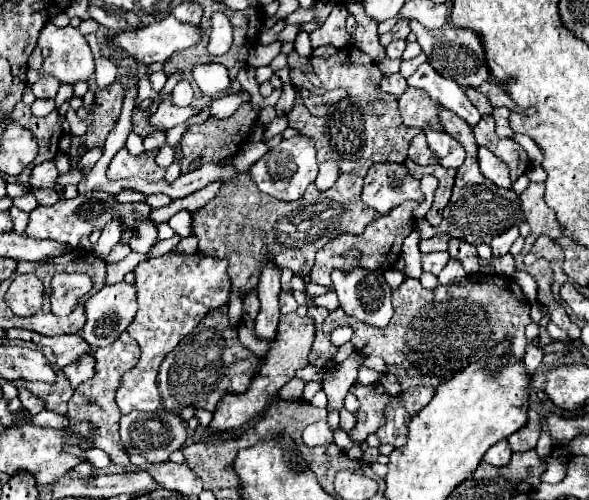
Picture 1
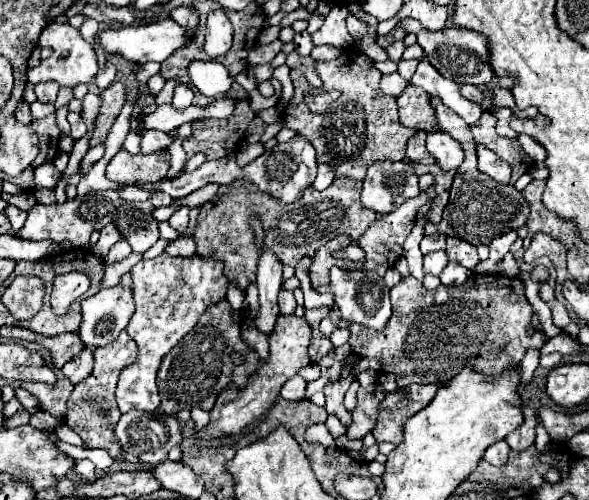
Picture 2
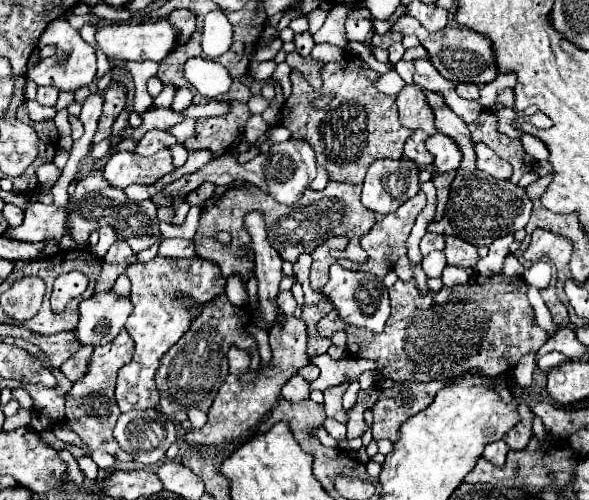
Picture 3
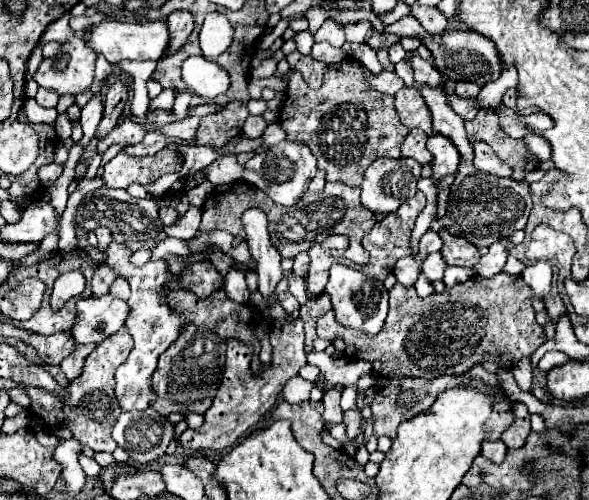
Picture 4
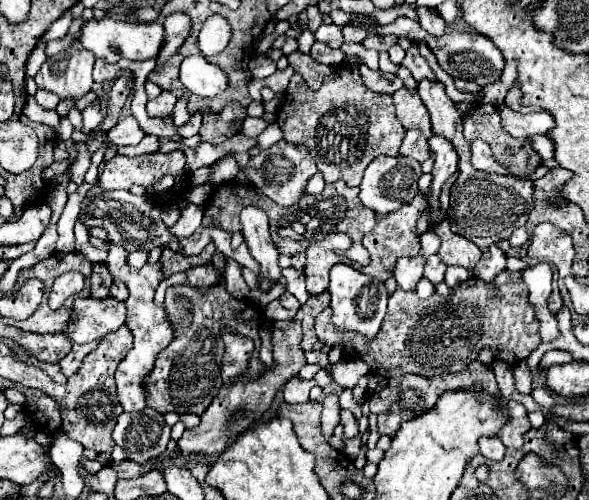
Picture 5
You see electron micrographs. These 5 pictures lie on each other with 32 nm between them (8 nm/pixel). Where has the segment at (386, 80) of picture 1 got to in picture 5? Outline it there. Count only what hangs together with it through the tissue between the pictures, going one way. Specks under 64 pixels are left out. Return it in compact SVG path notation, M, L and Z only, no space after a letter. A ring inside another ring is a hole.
M360 66L360 76L364 80L364 84L374 90L374 92L384 92L384 94L394 94L396 90L400 90L404 84L396 74L386 74L382 70L370 70L368 66Z

